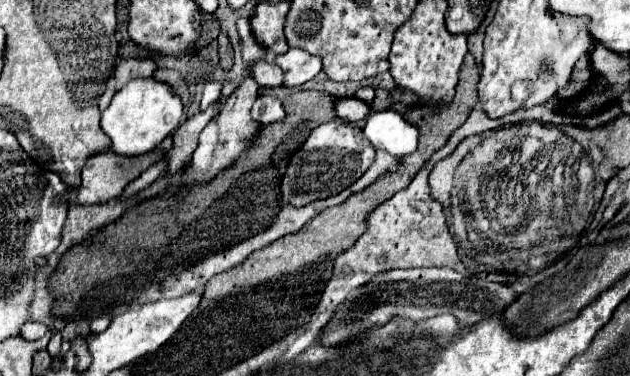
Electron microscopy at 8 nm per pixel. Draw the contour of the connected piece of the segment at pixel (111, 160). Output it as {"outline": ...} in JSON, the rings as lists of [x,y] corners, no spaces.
{"outline":[[[167,136],[155,150],[147,152],[147,154],[141,154],[141,156],[121,156],[121,154],[115,154],[111,150],[107,152],[101,152],[97,156],[93,156],[83,172],[81,172],[81,178],[83,178],[83,184],[81,184],[81,190],[67,190],[67,194],[63,196],[63,200],[67,202],[81,202],[81,204],[99,204],[99,202],[109,202],[109,200],[115,200],[121,196],[123,188],[133,182],[141,172],[145,172],[149,166],[153,166],[155,162],[159,162],[169,150],[173,148],[173,140],[171,136]]]}

